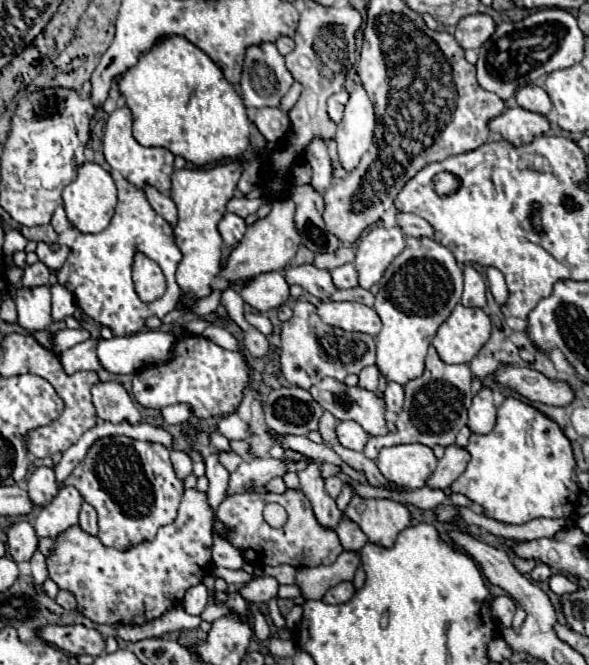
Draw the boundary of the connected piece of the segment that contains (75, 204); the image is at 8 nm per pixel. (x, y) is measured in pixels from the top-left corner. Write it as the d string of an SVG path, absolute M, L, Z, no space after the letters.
M85 163L77 169L77 179L63 189L63 203L71 227L81 233L101 233L113 219L117 205L117 189L113 177L97 163Z

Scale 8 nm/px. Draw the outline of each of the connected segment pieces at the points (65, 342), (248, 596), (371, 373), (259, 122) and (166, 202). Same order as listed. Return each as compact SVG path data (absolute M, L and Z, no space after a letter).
M83 327L79 329L61 329L53 335L53 351L65 351L77 343L83 343L85 339L91 339L91 333Z
M261 575L261 577L253 577L249 581L245 581L241 587L239 587L239 593L241 597L247 601L247 603L267 603L271 597L277 597L277 589L279 589L279 583L275 577L267 577L267 575Z
M375 365L371 367L365 367L361 373L359 373L359 387L365 387L367 391L375 391L377 389L377 383L379 383L379 371Z
M271 107L257 109L253 123L261 131L261 135L273 143L283 139L289 131L289 119L281 109L271 109Z
M145 187L145 195L147 195L151 207L173 227L173 223L177 223L177 207L173 207L171 197L159 193L159 191L153 189L153 187Z

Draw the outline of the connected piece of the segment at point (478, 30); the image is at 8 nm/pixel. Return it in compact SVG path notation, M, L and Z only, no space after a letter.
M473 13L457 23L455 39L463 49L479 49L495 31L495 21L489 15Z

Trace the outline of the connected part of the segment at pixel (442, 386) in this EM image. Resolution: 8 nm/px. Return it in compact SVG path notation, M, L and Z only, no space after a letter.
M429 347L425 373L405 385L405 407L397 419L397 431L383 437L371 437L363 449L365 457L377 459L381 447L391 447L399 443L423 443L427 447L449 447L455 443L455 435L467 423L467 407L471 405L471 371L469 365L447 365L439 359L437 351Z

